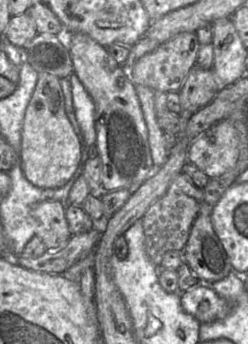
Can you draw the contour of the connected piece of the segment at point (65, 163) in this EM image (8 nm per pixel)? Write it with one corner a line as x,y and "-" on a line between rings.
40,72
35,90
27,105
21,131
21,168
26,179
40,188
58,188
65,185
78,168
84,141
76,134
64,106
60,79

